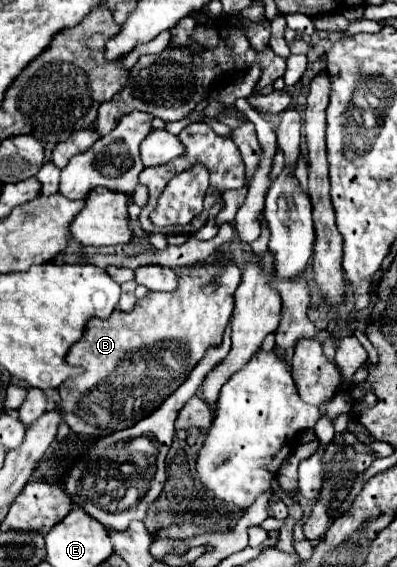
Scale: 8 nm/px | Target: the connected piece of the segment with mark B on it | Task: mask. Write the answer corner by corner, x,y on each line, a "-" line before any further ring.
215,260
213,264
183,272
179,276
177,292
151,292
145,300
137,302
131,312
115,310
103,322
93,318
87,324
81,342
77,342
65,358
69,366
83,368
83,374
65,380
59,386
61,400
57,408
71,432
91,438
101,434
107,436
137,424
137,420
147,418
157,406
161,406
163,400
185,382
189,372
201,362
207,350
221,344
223,330
233,312
233,292
239,286
239,280
241,272
235,262

